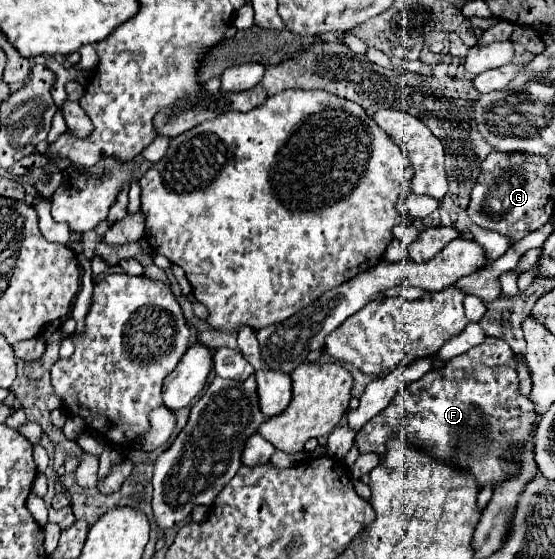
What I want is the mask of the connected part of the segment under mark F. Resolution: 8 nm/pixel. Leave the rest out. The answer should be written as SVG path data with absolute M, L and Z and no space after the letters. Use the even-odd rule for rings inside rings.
M486 338L480 346L448 360L444 368L426 372L416 382L406 382L384 410L362 426L354 446L360 454L374 452L382 460L386 442L396 432L404 432L424 452L452 460L462 472L472 474L480 488L496 488L518 474L518 452L528 442L534 422L536 406L518 388L514 352L504 340Z

